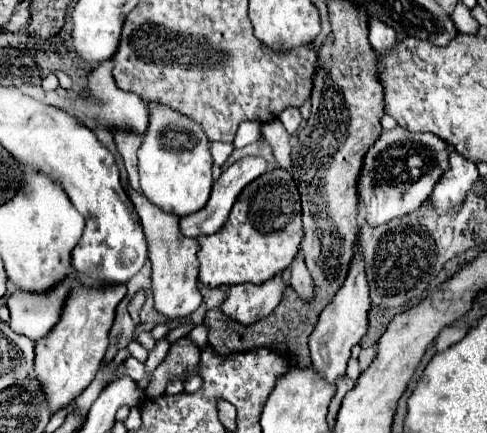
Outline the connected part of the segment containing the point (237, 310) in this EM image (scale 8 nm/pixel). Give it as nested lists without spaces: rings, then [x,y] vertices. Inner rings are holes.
[[[281,274],[269,278],[259,286],[255,284],[231,286],[227,292],[227,300],[223,302],[223,306],[219,306],[219,310],[241,324],[253,324],[255,320],[269,316],[275,310],[275,306],[279,306],[283,290],[287,286],[289,282]]]

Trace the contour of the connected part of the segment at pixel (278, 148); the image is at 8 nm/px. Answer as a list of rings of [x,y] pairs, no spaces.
[[[273,120],[273,122],[267,122],[261,126],[261,132],[263,136],[267,138],[267,142],[271,144],[273,148],[273,156],[277,158],[279,166],[281,168],[289,168],[291,166],[291,158],[289,158],[289,152],[291,152],[291,142],[289,142],[289,134],[285,132],[283,124],[279,120]]]

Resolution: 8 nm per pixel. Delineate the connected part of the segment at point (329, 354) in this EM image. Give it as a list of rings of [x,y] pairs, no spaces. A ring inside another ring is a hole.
[[[359,240],[355,244],[355,254],[351,260],[351,268],[347,272],[347,278],[341,286],[341,290],[335,294],[331,304],[327,304],[317,320],[317,326],[313,334],[309,336],[309,348],[311,348],[311,362],[317,374],[321,374],[327,382],[335,382],[339,376],[345,374],[347,362],[351,358],[351,348],[359,344],[359,340],[367,334],[367,314],[371,310],[369,300],[369,284],[365,278],[365,262],[363,262],[363,250],[359,246]]]

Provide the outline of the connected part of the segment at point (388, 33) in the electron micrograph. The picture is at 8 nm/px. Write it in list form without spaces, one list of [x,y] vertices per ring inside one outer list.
[[[369,18],[369,42],[377,54],[385,54],[395,44],[395,30],[379,22],[379,18]]]

